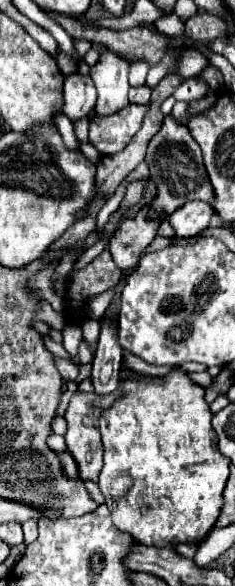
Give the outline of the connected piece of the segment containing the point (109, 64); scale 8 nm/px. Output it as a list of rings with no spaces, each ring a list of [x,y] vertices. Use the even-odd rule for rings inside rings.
[[[105,49],[99,57],[99,61],[91,67],[91,79],[97,87],[99,99],[95,105],[97,115],[111,115],[119,109],[127,107],[127,91],[129,91],[129,61],[121,55]]]

